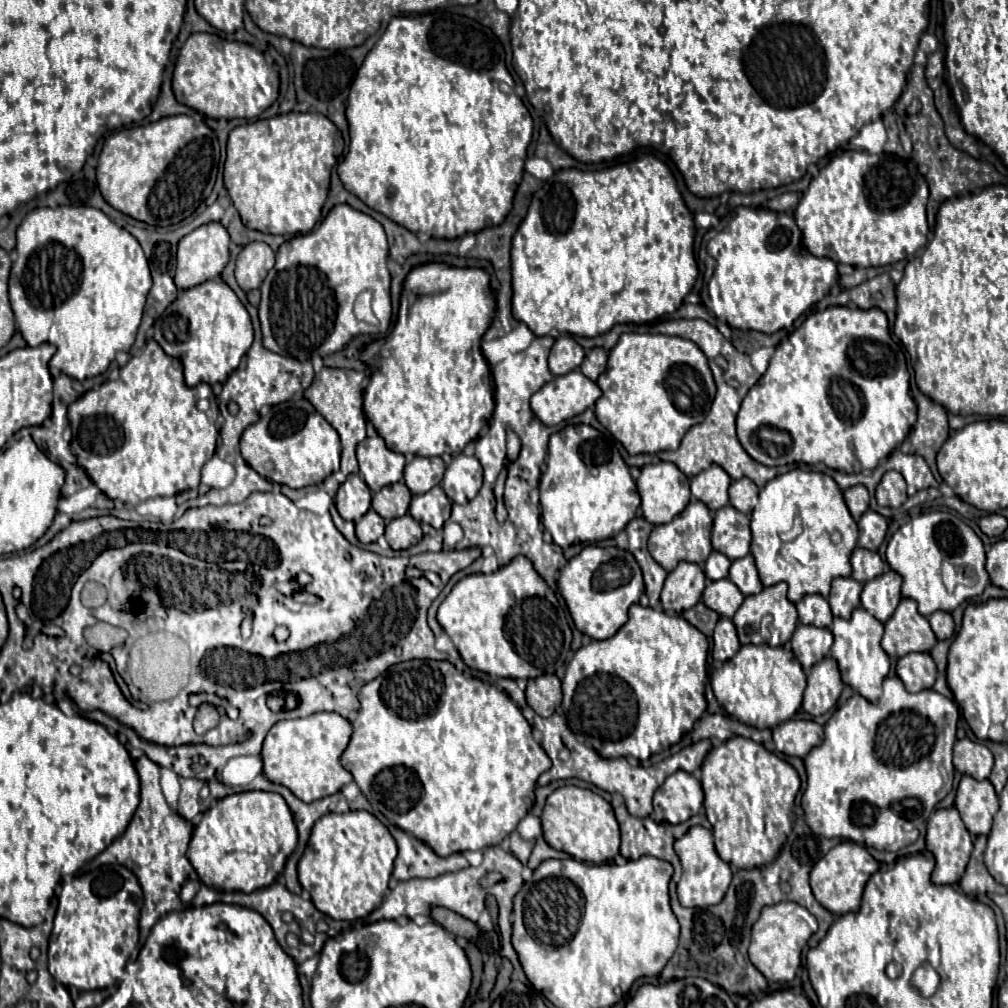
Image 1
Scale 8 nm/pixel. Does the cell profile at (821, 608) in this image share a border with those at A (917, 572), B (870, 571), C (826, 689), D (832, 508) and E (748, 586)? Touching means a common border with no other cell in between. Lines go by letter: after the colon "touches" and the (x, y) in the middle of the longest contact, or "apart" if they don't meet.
A: apart
B: apart
C: apart
D: touches (812, 593)
E: apart

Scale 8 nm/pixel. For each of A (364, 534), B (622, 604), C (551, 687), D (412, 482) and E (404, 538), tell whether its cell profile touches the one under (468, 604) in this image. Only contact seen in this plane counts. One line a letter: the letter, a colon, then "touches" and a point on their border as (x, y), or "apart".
A: apart
B: touches (564, 606)
C: touches (539, 675)
D: apart
E: apart

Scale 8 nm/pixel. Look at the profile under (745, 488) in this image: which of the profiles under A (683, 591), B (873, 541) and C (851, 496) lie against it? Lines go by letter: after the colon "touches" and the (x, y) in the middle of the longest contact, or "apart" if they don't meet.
A: apart
B: apart
C: apart

